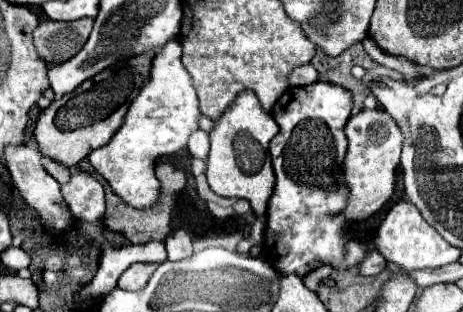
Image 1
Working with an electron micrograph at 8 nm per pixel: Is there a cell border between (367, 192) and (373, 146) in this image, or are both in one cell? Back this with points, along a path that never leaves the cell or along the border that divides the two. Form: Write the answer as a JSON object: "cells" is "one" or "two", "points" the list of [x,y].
{"cells":"one","points":[[373,169]]}

